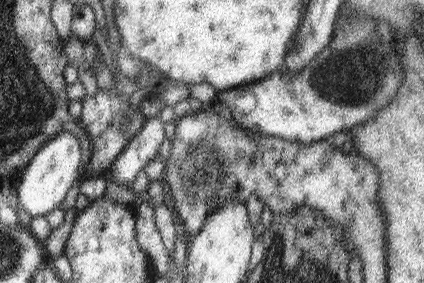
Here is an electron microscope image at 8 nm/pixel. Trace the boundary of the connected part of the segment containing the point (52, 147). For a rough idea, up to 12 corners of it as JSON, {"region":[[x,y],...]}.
{"region":[[61,133],[17,180],[20,208],[47,215],[75,187],[81,145]]}

